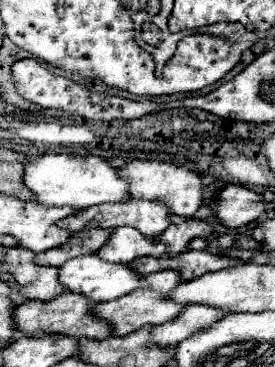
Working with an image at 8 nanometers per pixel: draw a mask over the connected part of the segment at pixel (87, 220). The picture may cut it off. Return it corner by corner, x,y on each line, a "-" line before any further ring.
130,199
126,203
102,203
102,205
94,205
88,207
84,211
80,211
78,215
66,217
60,221
60,227
78,233
82,229
90,229
90,227
102,227
102,229
116,229
122,225
130,225
136,227
142,235
146,237
158,237
168,225
170,225
170,209
166,203
162,201
146,201
146,199

